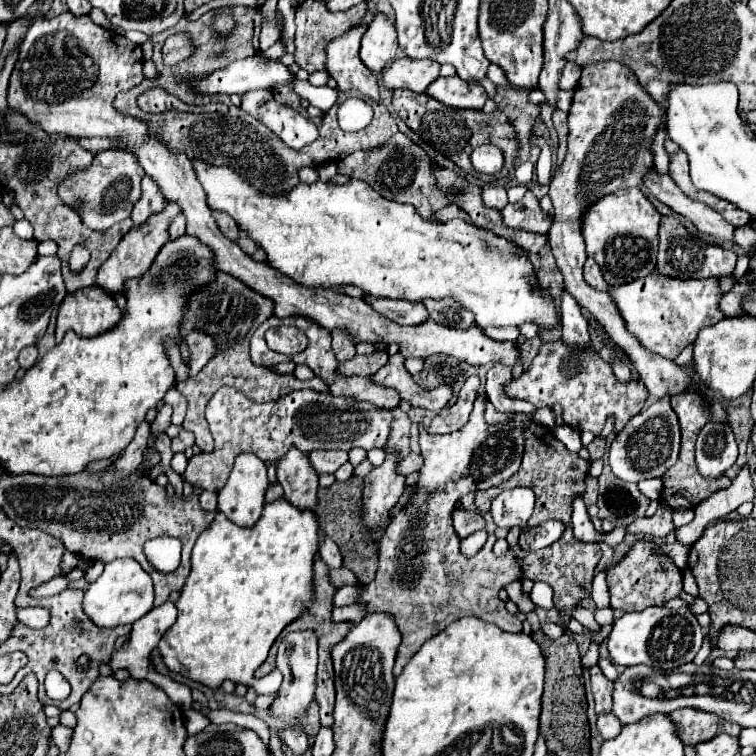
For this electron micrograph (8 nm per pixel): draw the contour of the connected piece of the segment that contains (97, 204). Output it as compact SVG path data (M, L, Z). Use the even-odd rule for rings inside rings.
M103 151L95 155L93 165L89 169L73 173L69 179L65 179L59 189L59 195L63 201L71 205L75 205L77 199L83 199L81 205L83 223L95 231L103 231L131 215L133 205L141 199L143 175L145 173L135 155L127 151Z

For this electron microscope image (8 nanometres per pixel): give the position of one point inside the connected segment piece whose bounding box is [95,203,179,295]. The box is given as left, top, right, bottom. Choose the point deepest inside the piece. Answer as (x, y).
(135, 253)

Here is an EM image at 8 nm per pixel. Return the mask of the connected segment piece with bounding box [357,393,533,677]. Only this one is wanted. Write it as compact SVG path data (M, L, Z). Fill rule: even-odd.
M483 393L475 399L471 417L459 431L449 435L429 435L421 431L419 447L423 467L419 469L415 491L405 509L391 519L379 541L379 567L375 579L367 585L359 585L361 593L357 605L363 605L367 613L391 613L401 633L401 645L393 667L395 677L427 639L441 633L463 615L475 615L481 621L495 623L503 631L521 633L521 621L507 613L505 603L499 599L499 591L505 583L521 579L519 561L511 551L503 557L495 557L495 535L489 535L485 547L481 547L475 557L463 557L459 551L459 537L451 523L455 503L463 495L499 485L519 469L523 429L533 421L525 413L513 413L513 423L507 425L511 431L491 427L483 419L485 397Z

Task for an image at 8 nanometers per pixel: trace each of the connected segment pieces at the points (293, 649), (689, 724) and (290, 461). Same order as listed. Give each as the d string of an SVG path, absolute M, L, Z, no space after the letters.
M313 631L289 633L277 651L277 669L283 673L279 697L271 705L271 711L283 719L303 715L309 703L315 699L315 671L317 671L317 635Z
M677 709L669 717L683 745L697 745L697 743L713 739L719 733L739 737L741 731L737 723L729 723L729 721L715 717L713 713L705 713L699 709Z
M289 449L289 453L277 463L277 479L291 505L301 511L315 511L319 477L301 451Z

